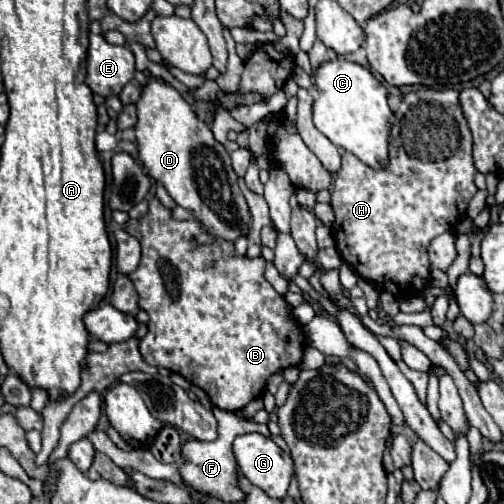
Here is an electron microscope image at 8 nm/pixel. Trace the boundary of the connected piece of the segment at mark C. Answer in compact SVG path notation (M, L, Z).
M346 59L324 61L316 71L314 83L318 87L318 97L314 99L312 115L318 131L334 145L354 153L362 163L376 169L386 165L386 139L392 119L392 111L386 103L386 87L366 67Z

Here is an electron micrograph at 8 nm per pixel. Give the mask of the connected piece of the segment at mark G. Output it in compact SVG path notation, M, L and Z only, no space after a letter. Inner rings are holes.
M246 433L234 439L234 457L240 473L256 487L260 487L272 499L284 499L288 491L288 483L294 473L292 459L270 439L260 433Z

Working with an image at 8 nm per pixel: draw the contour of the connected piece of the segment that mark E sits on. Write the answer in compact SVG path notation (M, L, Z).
M90 35L88 47L88 87L102 95L120 95L122 87L134 79L134 53L126 45L110 45L102 35Z

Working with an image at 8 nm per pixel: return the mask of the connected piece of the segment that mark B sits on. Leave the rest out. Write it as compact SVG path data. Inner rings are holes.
M158 197L150 199L144 217L128 219L124 231L136 237L142 245L140 265L128 277L138 291L138 307L150 317L148 333L140 341L140 353L148 365L180 373L184 379L200 387L218 409L240 411L264 393L266 381L274 373L302 361L304 349L308 347L306 333L292 317L286 299L266 281L266 261L262 255L254 259L236 255L234 243L214 237L200 221L174 219L172 211L166 209Z

